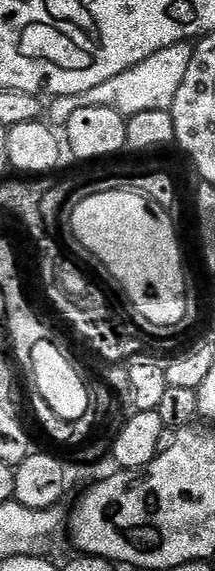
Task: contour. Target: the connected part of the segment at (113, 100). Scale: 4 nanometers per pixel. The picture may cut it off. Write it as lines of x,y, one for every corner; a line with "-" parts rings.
190,42
169,45
169,49
161,49
161,53
153,53
153,57
145,57
141,65
133,65
133,69
125,69
125,73
117,73
117,77
109,77
109,81
101,81
101,85
85,93
56,95
49,103
50,122
56,128
66,128
69,117
77,113
77,109
90,107
117,109
125,117
137,113
149,113
149,109
170,111
177,97
177,89
181,89
181,81
185,81
185,73
189,73
189,61
193,61
194,52
194,46

